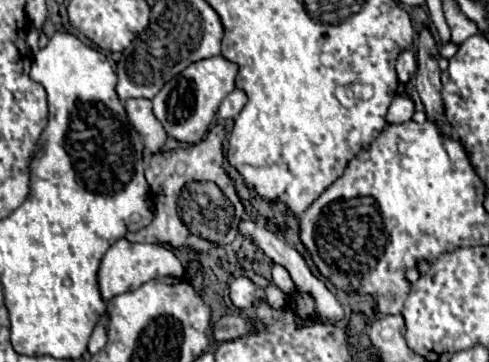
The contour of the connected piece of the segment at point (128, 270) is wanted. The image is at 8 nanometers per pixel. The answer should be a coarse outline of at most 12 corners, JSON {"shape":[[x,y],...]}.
{"shape":[[118,239],[98,269],[108,303],[154,277],[182,277],[164,245]]}

